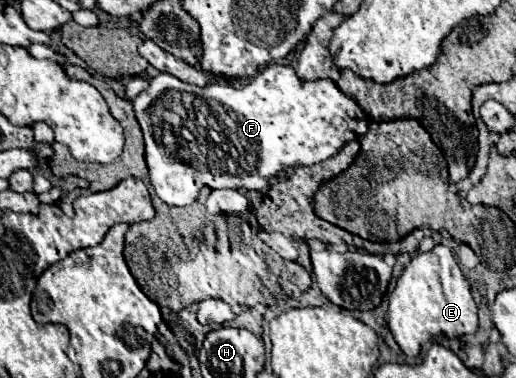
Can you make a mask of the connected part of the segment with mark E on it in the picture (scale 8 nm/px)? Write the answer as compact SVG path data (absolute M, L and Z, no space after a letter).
M436 244L430 252L414 254L410 264L400 274L396 288L388 296L386 322L406 356L418 356L420 346L432 336L444 334L448 338L474 334L478 328L476 302L470 294L470 284L466 282L460 266L448 246Z

